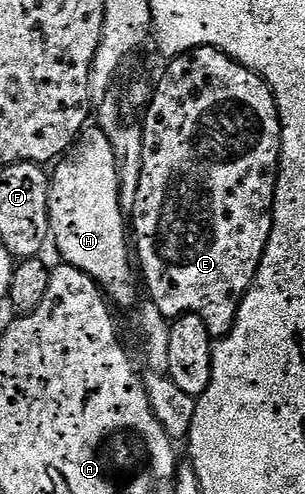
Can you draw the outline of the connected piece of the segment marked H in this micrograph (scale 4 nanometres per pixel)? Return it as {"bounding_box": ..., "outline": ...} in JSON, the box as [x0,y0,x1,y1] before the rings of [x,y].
{"bounding_box":[47,128,141,307],"outline":[[[98,128],[84,129],[75,145],[63,155],[61,161],[50,171],[49,204],[47,215],[51,218],[50,237],[53,246],[59,249],[59,254],[68,266],[75,266],[85,272],[99,285],[100,291],[116,307],[131,306],[141,290],[135,287],[137,270],[133,265],[133,246],[129,241],[129,222],[125,217],[122,202],[119,199],[119,172],[115,162],[113,144],[109,136]]]}

